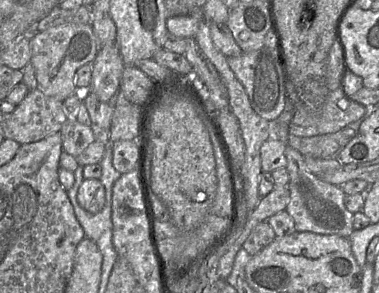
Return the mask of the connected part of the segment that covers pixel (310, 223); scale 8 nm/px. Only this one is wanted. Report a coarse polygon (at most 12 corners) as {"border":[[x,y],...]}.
{"border":[[286,144],[290,201],[297,232],[350,238],[353,213],[345,193],[313,174]]}

